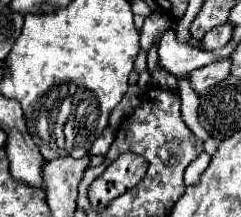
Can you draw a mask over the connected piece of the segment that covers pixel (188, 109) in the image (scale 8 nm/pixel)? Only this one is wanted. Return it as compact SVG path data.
M178 77L178 81L180 81L180 99L182 99L182 119L198 139L206 141L210 135L198 123L198 97L188 85L186 77Z

